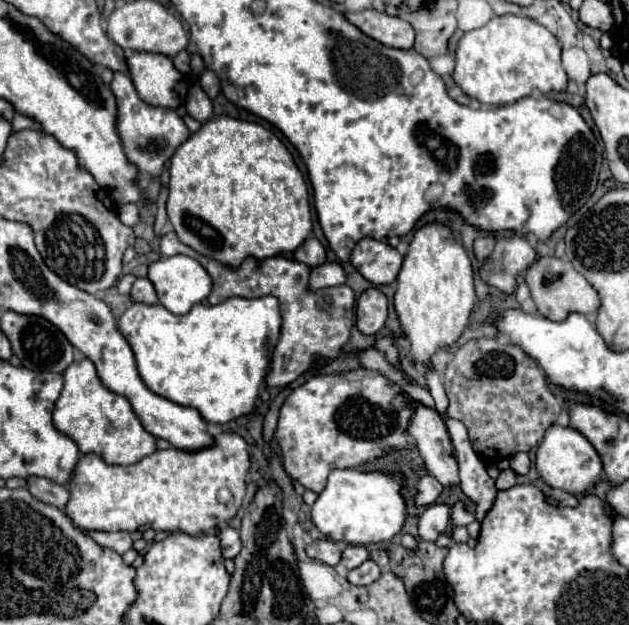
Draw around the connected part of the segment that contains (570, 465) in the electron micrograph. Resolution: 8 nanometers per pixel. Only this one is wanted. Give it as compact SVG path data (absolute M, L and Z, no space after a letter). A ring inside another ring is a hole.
M549 427L545 433L543 443L537 449L537 461L535 467L541 475L541 479L553 487L553 489L563 489L567 493L587 493L593 489L593 485L601 479L603 467L601 467L601 459L597 455L597 451L593 449L593 445L577 431L571 427Z

